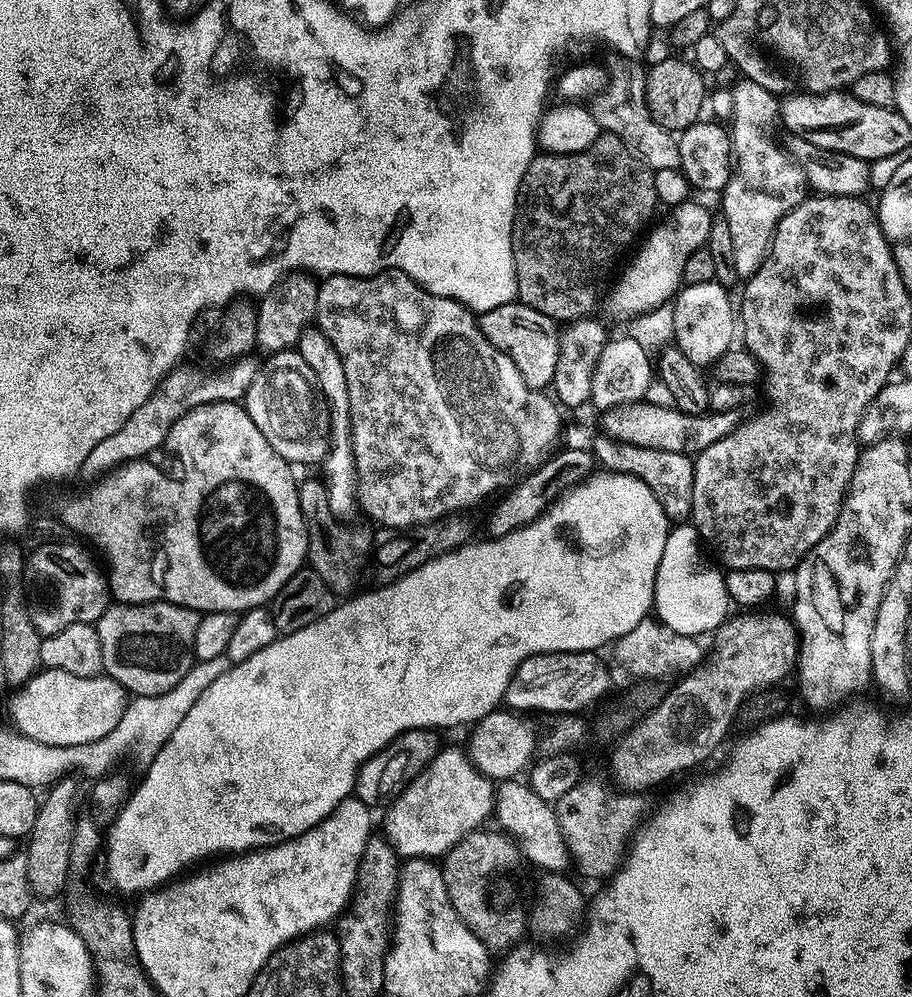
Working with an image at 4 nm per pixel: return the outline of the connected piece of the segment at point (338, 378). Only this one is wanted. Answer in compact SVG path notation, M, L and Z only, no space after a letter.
M309 326L305 328L300 335L298 345L298 355L304 359L306 366L310 366L312 371L311 379L314 381L318 392L328 399L328 420L326 416L326 424L332 427L332 445L328 448L328 457L324 460L324 476L322 483L328 494L330 502L330 510L336 516L347 517L347 512L357 507L358 497L356 495L356 463L352 454L352 411L350 410L350 398L348 397L348 387L346 386L346 370L342 370L343 358L338 354L338 350L334 350L334 346L330 342L330 338L326 338L326 334L318 326Z

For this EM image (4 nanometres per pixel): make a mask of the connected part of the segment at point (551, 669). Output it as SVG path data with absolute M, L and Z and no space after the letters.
M547 652L526 658L526 662L516 667L514 678L510 678L503 703L520 714L528 714L531 708L536 712L550 712L549 714L583 713L583 708L602 699L610 686L610 674L598 657L596 652Z

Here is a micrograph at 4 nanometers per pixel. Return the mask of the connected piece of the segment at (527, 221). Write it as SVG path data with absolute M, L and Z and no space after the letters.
M605 131L586 150L533 156L520 183L516 220L512 224L512 257L519 303L557 322L591 317L600 292L600 272L611 266L612 259L627 244L635 245L641 233L653 223L652 215L658 209L653 173L653 169L624 145L622 138Z

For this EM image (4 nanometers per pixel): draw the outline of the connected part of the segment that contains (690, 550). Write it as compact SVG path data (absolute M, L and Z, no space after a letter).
M684 522L684 532L677 532L672 528L676 536L668 533L666 550L662 550L662 562L656 575L654 612L660 623L670 626L670 630L700 638L703 637L703 632L715 633L725 623L724 611L730 608L730 601L724 581L725 573L719 567L711 568L704 561L704 556L700 553L700 535L697 533L692 536L692 532L688 532L690 527L691 523Z

